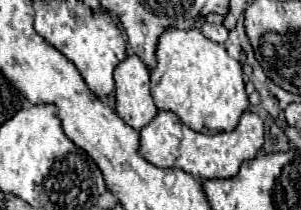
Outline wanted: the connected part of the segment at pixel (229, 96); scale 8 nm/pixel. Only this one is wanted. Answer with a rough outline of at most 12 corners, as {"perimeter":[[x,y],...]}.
{"perimeter":[[197,28],[157,42],[151,96],[195,132],[249,108],[241,64]]}

